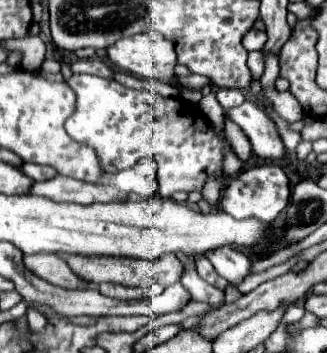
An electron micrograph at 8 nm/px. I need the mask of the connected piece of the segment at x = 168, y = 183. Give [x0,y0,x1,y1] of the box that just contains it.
[64,74,222,198]

